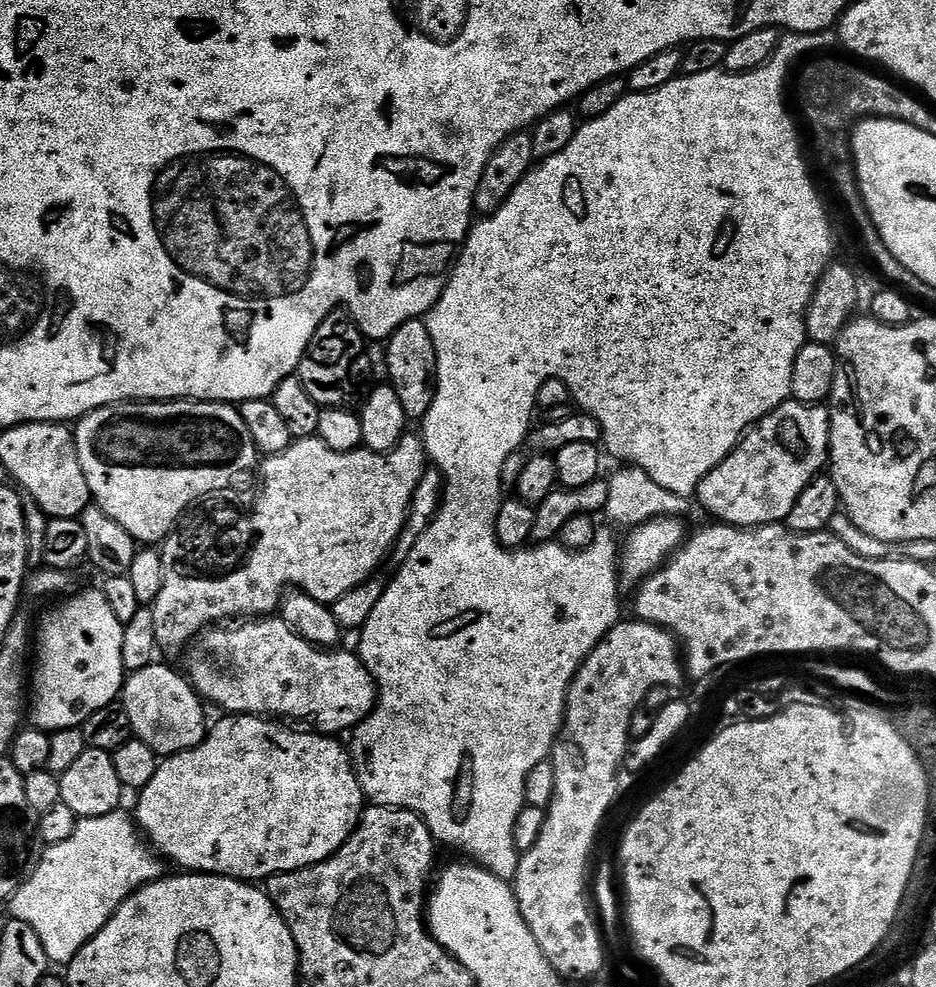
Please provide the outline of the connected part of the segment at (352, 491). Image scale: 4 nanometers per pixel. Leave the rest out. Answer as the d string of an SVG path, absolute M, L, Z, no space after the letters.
M405 434L399 444L387 455L382 452L370 452L363 446L357 448L355 452L330 450L330 446L326 446L326 442L322 442L319 435L308 436L305 440L293 439L292 445L286 450L282 450L282 454L274 454L263 461L262 483L259 485L254 511L250 516L250 524L254 529L254 539L248 549L246 566L236 572L236 576L228 576L228 579L225 580L185 579L184 576L180 576L174 570L168 572L166 582L162 582L162 594L158 594L158 598L150 606L154 614L154 634L158 634L161 649L168 651L169 648L172 652L178 651L179 648L181 650L187 649L192 641L201 635L205 629L227 621L224 620L227 616L240 616L236 618L267 617L279 609L280 602L286 595L286 590L291 588L310 594L310 598L330 606L338 598L342 598L342 594L354 590L360 584L365 584L367 580L377 575L376 571L379 570L380 563L387 556L390 556L390 553L395 549L396 541L400 539L400 535L404 532L404 524L408 520L408 509L411 508L412 499L418 490L418 482L422 482L429 464L428 454L424 450L424 441L419 435Z

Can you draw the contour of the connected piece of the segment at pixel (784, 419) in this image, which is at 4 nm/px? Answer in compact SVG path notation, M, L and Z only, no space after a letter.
M791 398L779 404L769 416L763 416L744 433L736 449L727 456L696 488L695 499L709 512L709 517L736 528L758 528L762 524L778 524L787 521L794 502L810 486L810 482L825 471L830 460L828 443L832 422L827 407L819 404L799 404Z

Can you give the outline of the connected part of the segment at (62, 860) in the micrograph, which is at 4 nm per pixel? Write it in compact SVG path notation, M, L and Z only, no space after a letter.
M117 810L98 818L83 818L77 823L74 834L70 838L66 838L66 842L49 844L43 850L45 851L44 857L41 860L39 857L38 863L33 867L28 881L12 896L10 901L12 912L10 911L10 916L11 919L24 920L30 926L34 926L34 934L38 934L38 938L42 938L42 946L53 965L67 966L80 953L82 946L86 946L86 942L90 942L95 938L102 930L102 926L106 926L106 922L110 922L110 918L120 909L122 902L126 902L126 898L130 898L138 889L145 888L148 884L153 884L154 881L161 879L166 872L166 869L164 869L166 867L165 861L152 851L151 847L146 843L135 819L129 813L127 816L124 810Z

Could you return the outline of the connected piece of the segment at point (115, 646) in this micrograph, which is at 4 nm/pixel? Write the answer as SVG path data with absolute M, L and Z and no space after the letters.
M96 590L71 596L60 602L65 604L50 609L38 624L30 720L49 734L81 727L98 710L117 703L126 679L122 662L124 625L114 618L106 594Z

